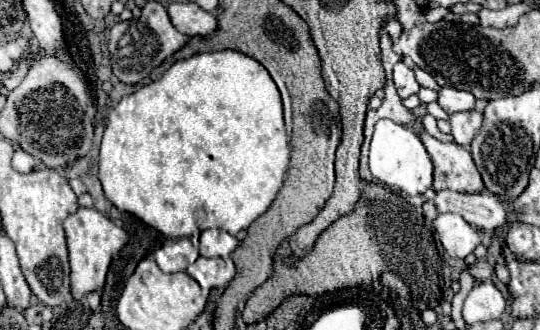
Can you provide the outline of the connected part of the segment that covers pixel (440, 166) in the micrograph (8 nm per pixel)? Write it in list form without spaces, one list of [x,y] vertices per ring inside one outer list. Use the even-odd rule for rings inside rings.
[[[423,132],[421,142],[427,148],[435,174],[433,174],[433,190],[455,190],[455,192],[481,192],[483,180],[473,164],[471,152],[457,142],[441,142],[431,134]]]

